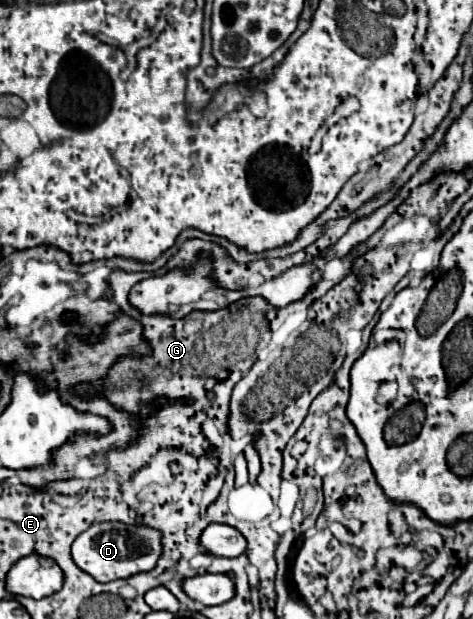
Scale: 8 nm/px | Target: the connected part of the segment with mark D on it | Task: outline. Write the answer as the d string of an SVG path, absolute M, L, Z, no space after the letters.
M93 522L75 538L71 546L71 558L97 582L113 582L119 578L129 578L137 572L151 570L161 554L159 538L161 534L157 534L157 530L143 524L127 526L121 522Z

